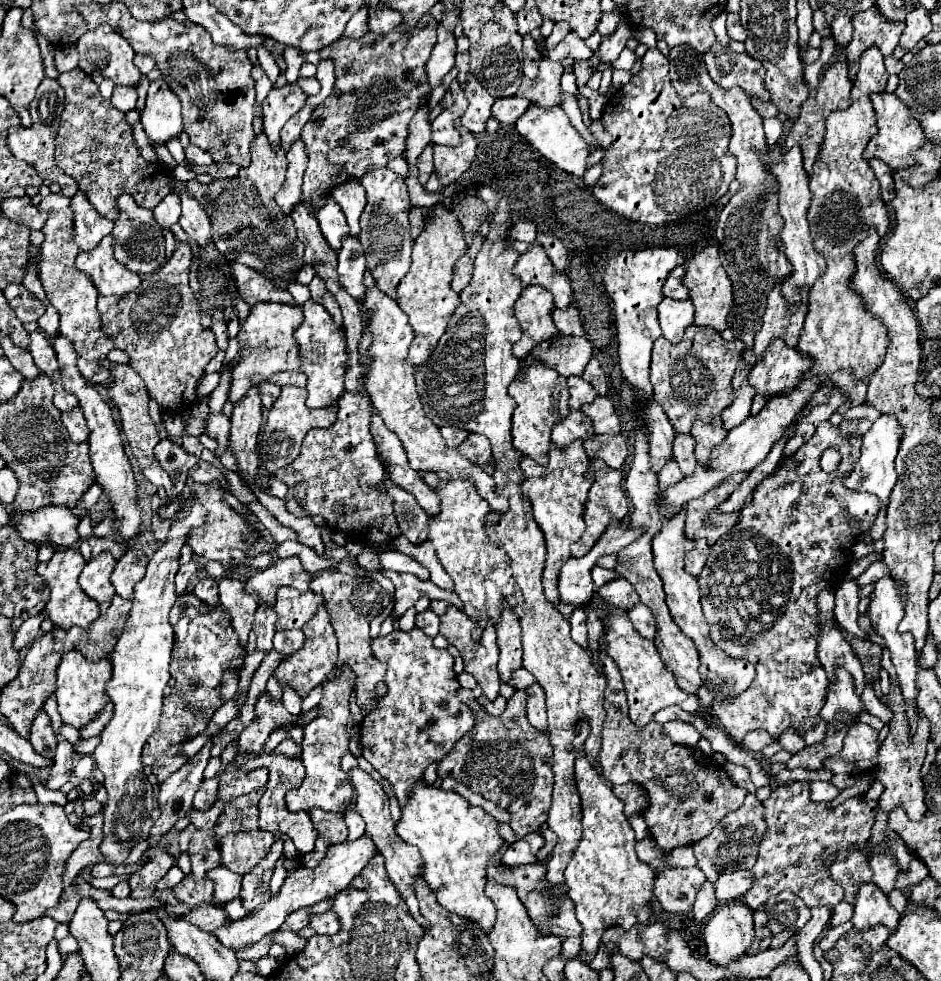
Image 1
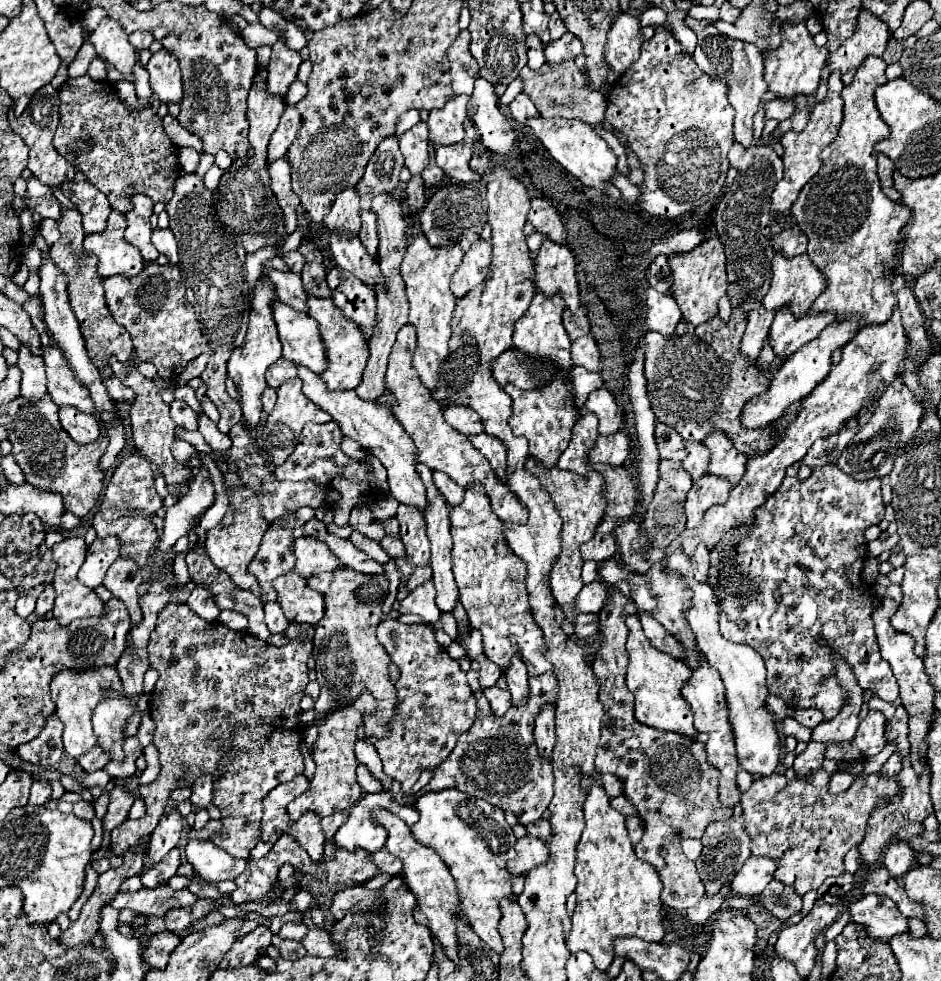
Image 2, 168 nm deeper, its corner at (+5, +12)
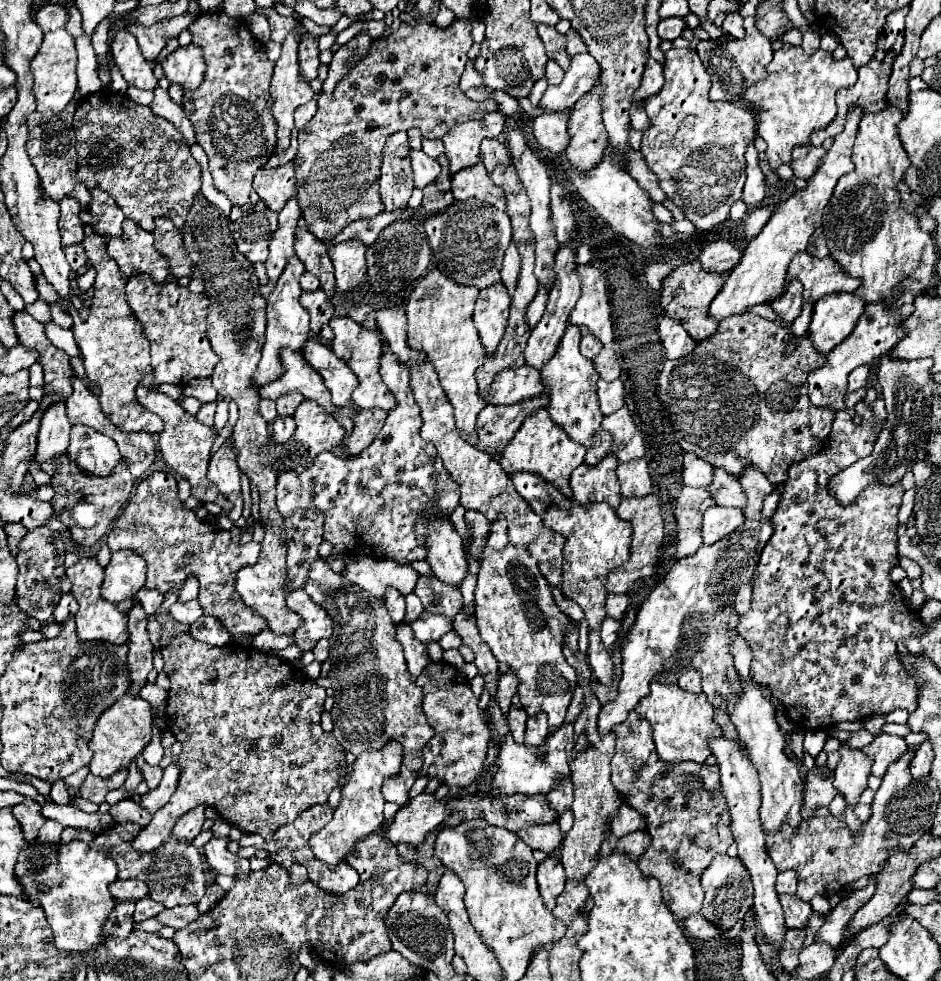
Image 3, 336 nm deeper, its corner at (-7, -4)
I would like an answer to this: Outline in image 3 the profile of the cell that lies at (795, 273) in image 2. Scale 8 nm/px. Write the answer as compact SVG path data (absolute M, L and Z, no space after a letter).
M799 252L789 264L787 282L799 278L805 286L803 300L819 300L829 292L855 292L861 286L859 278L849 276L831 258L817 258L807 252Z

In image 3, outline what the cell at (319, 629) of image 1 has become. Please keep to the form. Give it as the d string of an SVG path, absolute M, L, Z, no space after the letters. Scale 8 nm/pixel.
M179 634L171 640L171 644L167 648L161 650L163 660L165 660L165 674L171 680L171 690L169 690L169 698L167 698L167 710L165 710L165 722L167 728L171 730L171 734L183 744L183 752L179 754L177 762L181 764L181 780L177 786L177 792L171 796L171 800L155 812L153 820L149 826L145 826L141 830L141 834L137 836L137 840L133 840L133 848L137 848L139 852L153 852L155 848L159 848L173 830L173 824L177 822L177 818L181 814L185 814L193 804L197 804L197 800L207 802L207 806L215 808L223 820L231 822L233 826L237 826L241 832L247 834L261 834L265 838L265 842L269 842L275 834L277 828L293 822L305 808L311 808L315 804L325 804L329 798L329 792L339 784L339 776L341 776L341 764L345 762L345 750L343 746L333 738L331 732L325 732L321 728L321 712L323 712L323 704L325 704L325 688L317 686L315 680L311 678L301 678L301 674L287 664L285 660L273 656L273 654L265 654L253 646L241 646L241 644L227 644L225 648L211 648L209 644L201 644L199 640L193 640L189 634Z

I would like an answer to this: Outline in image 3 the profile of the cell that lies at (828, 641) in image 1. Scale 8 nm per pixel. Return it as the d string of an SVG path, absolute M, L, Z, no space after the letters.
M841 746L841 762L835 768L835 788L845 798L849 806L859 802L861 792L867 788L867 778L871 776L871 764L861 750L851 750Z

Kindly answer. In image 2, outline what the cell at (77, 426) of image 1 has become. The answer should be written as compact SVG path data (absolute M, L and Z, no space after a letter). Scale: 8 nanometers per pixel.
M73 406L59 408L59 422L77 444L89 444L99 438L97 418L93 418L91 414L85 414Z

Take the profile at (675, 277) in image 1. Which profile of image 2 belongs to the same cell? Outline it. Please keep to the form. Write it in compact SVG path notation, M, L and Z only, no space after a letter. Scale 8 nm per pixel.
M661 254L653 260L653 264L647 270L647 282L651 288L655 288L657 292L667 292L669 286L673 284L673 274L671 268L667 264L667 256Z

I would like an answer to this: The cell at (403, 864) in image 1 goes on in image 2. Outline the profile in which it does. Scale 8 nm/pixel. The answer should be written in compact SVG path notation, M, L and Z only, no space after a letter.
M375 808L375 810L371 810L371 818L373 818L373 822L377 826L383 826L387 830L385 850L389 850L393 856L397 856L401 860L401 864L403 864L403 880L405 880L407 888L415 894L419 910L427 916L431 934L439 940L445 954L451 960L455 958L455 962L457 962L455 914L461 912L461 908L459 908L459 900L457 900L457 894L455 894L453 876L449 876L449 870L445 868L445 862L437 856L437 852L433 852L433 848L417 844L417 840L413 840L411 832L409 832L409 826L403 820L399 820L397 816L393 816L389 810Z

